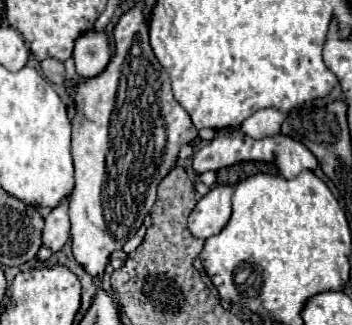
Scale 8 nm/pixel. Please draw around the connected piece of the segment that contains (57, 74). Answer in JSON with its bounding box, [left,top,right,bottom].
[40,57,66,83]

